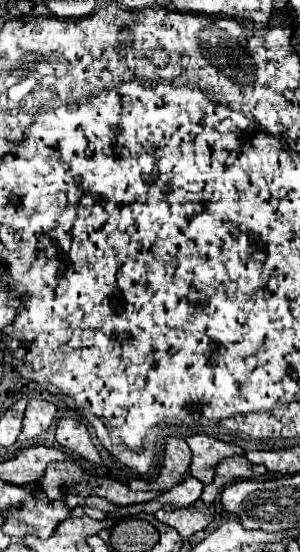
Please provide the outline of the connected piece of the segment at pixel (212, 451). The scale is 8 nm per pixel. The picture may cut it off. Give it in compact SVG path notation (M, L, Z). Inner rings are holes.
M192 436L186 442L194 454L190 464L190 474L198 478L202 484L210 484L220 460L236 456L236 454L244 456L244 450L240 446L226 444L210 436Z

